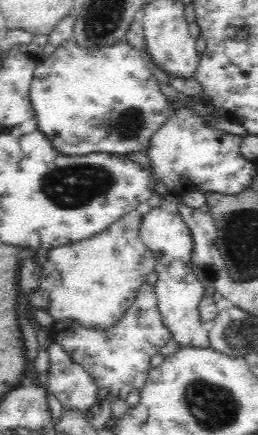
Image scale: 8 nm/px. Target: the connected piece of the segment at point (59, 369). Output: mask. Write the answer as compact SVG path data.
M53 342L47 352L50 365L44 384L46 394L54 396L63 410L85 416L99 400L98 387L82 366L72 362L61 344Z

